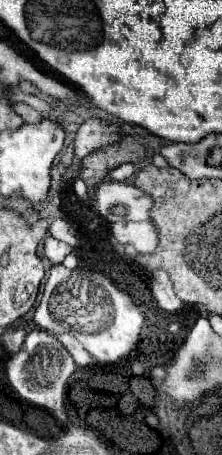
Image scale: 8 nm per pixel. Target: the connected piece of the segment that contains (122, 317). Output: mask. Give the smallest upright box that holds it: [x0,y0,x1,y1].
[16,265,144,365]

